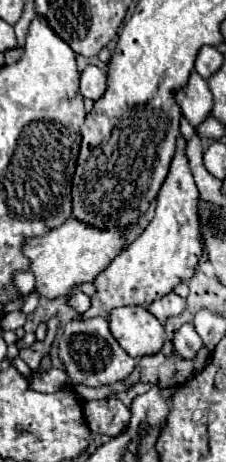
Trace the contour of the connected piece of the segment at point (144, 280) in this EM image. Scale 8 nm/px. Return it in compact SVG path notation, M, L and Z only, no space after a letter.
M179 136L177 140L177 152L175 152L175 158L171 162L171 170L167 174L167 180L163 182L161 190L159 190L159 196L157 196L157 210L155 210L155 216L153 220L149 222L149 226L143 230L143 234L139 238L135 238L109 266L107 270L103 270L95 280L93 280L93 286L95 286L95 294L91 296L91 306L85 314L81 314L81 318L93 318L93 316L103 316L103 318L109 318L111 310L117 308L117 306L149 306L153 300L173 292L173 288L177 284L181 284L183 280L189 280L193 278L195 274L195 268L199 264L199 258L201 258L201 242L197 240L197 234L199 234L199 220L197 220L197 198L199 198L199 192L197 192L197 186L195 186L195 180L193 180L193 174L189 170L189 160L185 156L185 140Z

